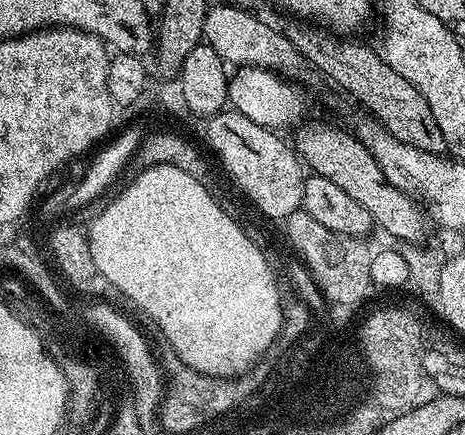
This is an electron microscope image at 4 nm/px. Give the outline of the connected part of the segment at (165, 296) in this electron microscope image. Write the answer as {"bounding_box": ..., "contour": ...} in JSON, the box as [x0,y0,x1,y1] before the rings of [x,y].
{"bounding_box":[88,166,278,374],"contour":[[[153,166],[140,171],[136,177],[138,178],[88,225],[93,232],[93,255],[97,258],[97,266],[101,266],[103,273],[109,274],[109,279],[117,282],[117,286],[125,290],[127,296],[133,297],[135,304],[145,306],[145,310],[153,314],[152,325],[161,329],[162,336],[169,341],[166,342],[168,349],[175,351],[178,359],[190,366],[190,371],[209,370],[209,374],[233,374],[233,370],[245,370],[245,366],[249,366],[249,362],[253,362],[253,358],[257,358],[257,354],[265,350],[278,322],[276,297],[272,293],[268,271],[265,270],[264,262],[260,261],[261,256],[242,238],[241,231],[233,223],[227,222],[227,214],[221,214],[226,207],[217,198],[211,202],[209,198],[205,198],[205,190],[201,190],[205,182],[196,173],[181,171],[179,167]]]}

